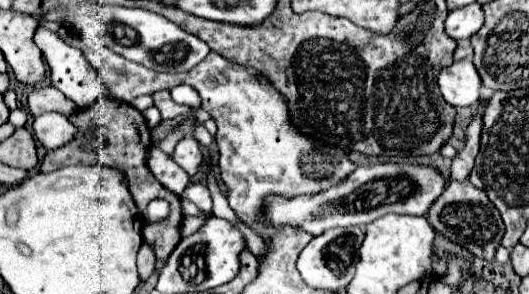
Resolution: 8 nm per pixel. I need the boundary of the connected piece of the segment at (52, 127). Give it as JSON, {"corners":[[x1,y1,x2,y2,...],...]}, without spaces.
{"corners":[[45,112,45,114,37,116,33,122,33,132,47,150,65,146,77,134,71,120,63,114,55,114,55,112]]}

